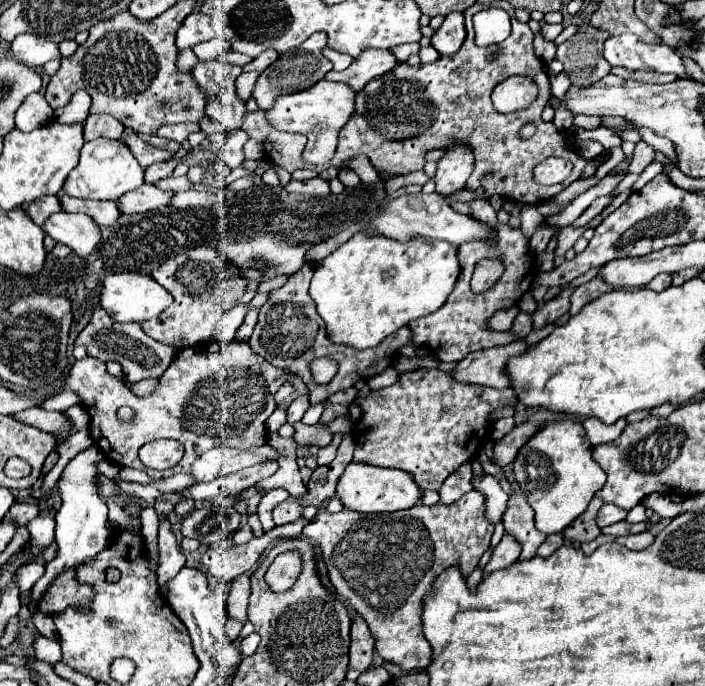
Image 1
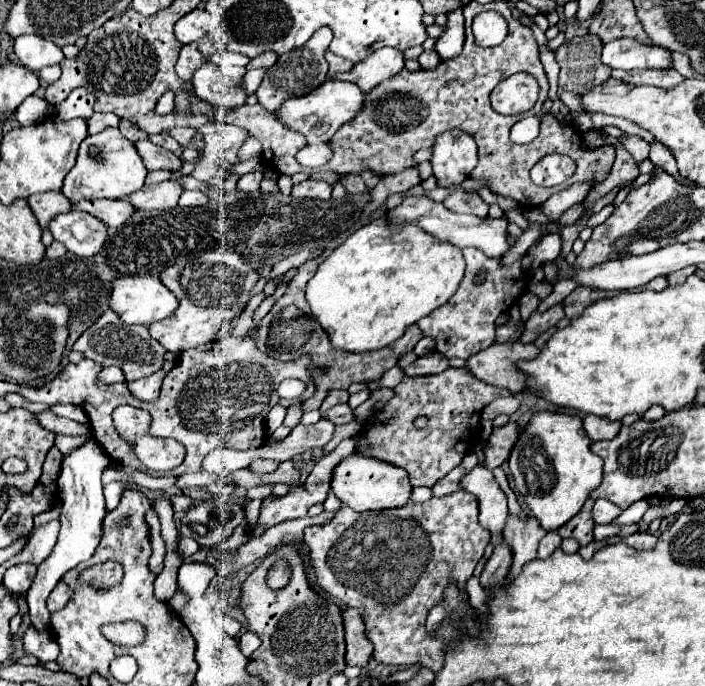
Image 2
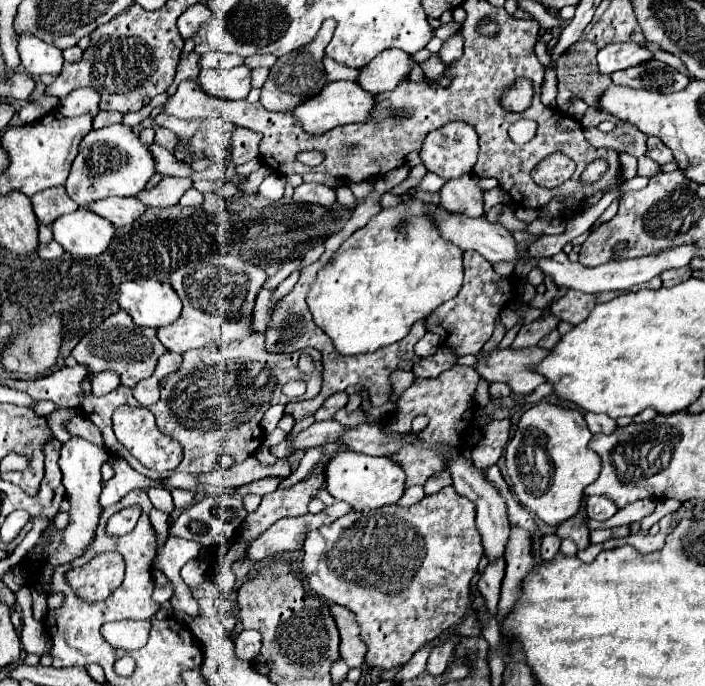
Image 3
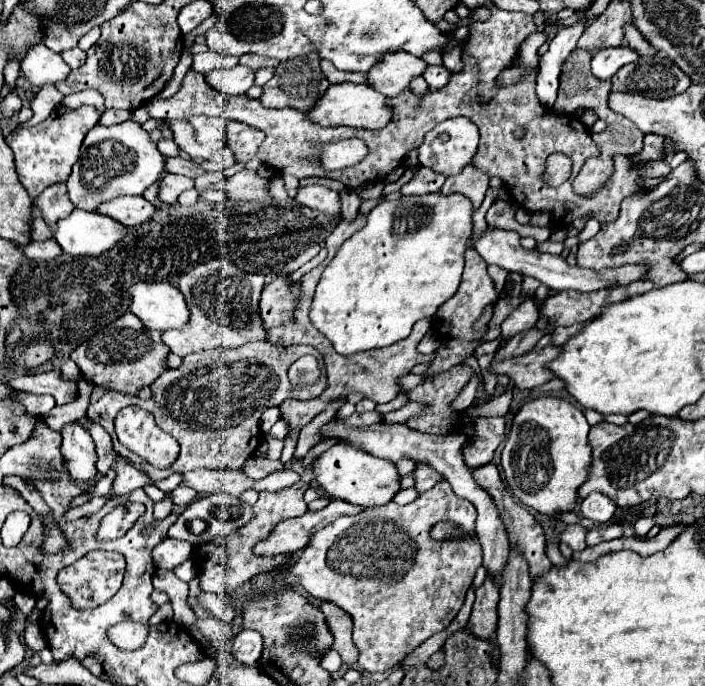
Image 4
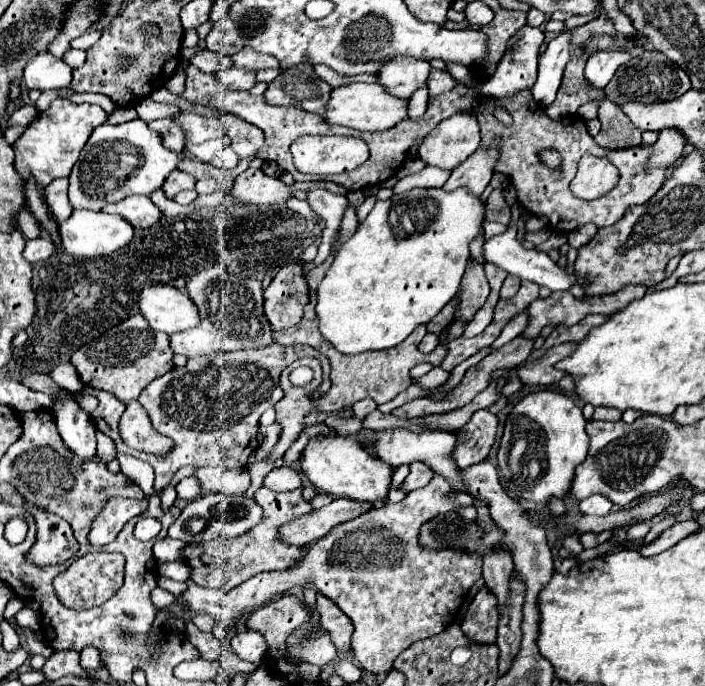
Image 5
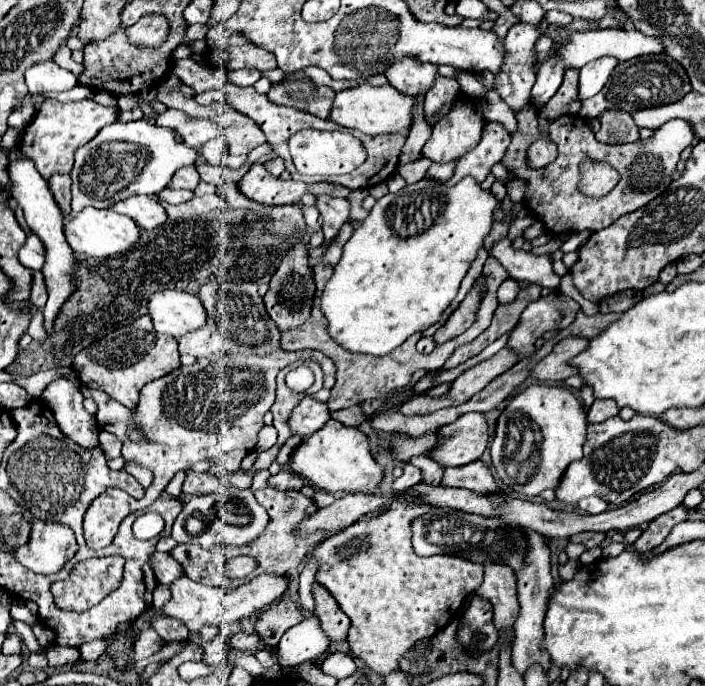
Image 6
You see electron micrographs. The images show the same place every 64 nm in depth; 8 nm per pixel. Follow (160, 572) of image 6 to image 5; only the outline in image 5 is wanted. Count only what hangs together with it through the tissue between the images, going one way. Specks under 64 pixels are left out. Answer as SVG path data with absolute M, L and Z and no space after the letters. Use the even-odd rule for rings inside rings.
M182 560L176 562L158 562L158 574L170 580L188 580L190 578L190 568L182 564Z

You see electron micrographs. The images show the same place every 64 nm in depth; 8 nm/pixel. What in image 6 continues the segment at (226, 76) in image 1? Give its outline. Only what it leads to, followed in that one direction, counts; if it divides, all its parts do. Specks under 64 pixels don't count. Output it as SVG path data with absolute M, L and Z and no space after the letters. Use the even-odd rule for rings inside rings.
M232 70L228 72L228 80L236 86L252 86L262 78L260 70Z

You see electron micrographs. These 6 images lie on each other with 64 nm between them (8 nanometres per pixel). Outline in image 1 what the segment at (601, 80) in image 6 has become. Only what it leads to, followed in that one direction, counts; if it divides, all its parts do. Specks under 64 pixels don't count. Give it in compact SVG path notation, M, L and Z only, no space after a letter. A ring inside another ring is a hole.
M620 34L604 42L604 58L610 66L622 66L626 70L652 70L670 72L686 78L684 66L676 50L666 44L646 44L634 34Z

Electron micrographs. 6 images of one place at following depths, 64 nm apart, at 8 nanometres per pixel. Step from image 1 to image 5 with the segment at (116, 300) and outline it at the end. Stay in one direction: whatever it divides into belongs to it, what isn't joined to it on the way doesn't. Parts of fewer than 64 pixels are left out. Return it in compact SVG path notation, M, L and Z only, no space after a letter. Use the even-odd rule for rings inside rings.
M166 284L144 288L140 292L140 310L156 332L176 334L200 324L200 312L192 298Z

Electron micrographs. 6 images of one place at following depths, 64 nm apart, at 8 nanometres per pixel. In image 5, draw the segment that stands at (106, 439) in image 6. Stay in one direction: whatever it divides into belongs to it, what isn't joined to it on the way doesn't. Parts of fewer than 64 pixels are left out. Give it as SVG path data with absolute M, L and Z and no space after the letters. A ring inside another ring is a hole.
M117 452L116 458L120 460L122 472L128 478L132 478L146 494L154 492L154 488L152 488L152 484L154 484L154 470L146 462L142 462L142 460L134 458L134 456L128 456L128 454L121 452Z

